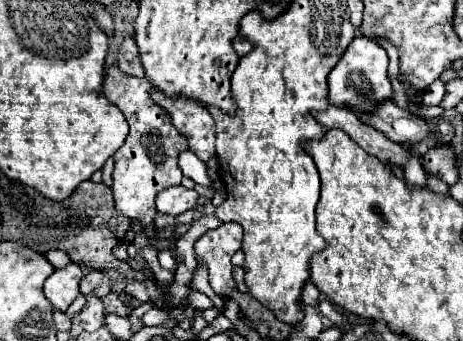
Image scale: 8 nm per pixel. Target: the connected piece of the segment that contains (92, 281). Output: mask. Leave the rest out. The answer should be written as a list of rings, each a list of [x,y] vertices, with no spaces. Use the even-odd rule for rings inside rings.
[[[91,271],[89,275],[85,275],[81,279],[81,293],[89,295],[89,293],[97,293],[97,297],[105,297],[111,293],[111,277],[107,273],[99,273],[99,271]]]

